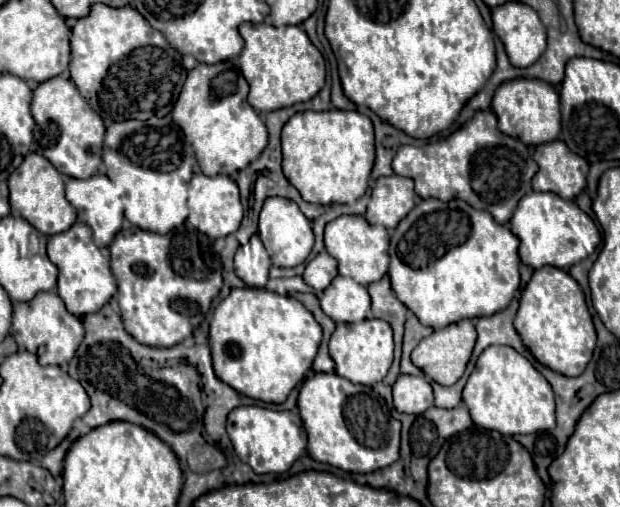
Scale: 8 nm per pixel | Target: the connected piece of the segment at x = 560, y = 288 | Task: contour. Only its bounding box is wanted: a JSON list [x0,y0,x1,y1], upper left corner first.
[515,266,597,376]

